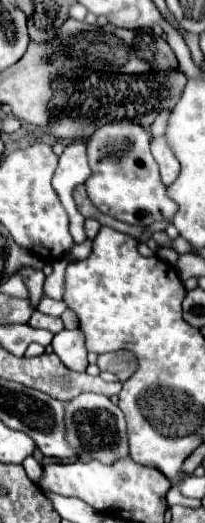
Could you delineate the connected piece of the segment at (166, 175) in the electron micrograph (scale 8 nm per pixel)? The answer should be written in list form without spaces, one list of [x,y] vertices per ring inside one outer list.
[[[161,135],[161,137],[153,137],[151,139],[151,153],[159,165],[159,171],[161,171],[161,179],[165,185],[171,185],[177,175],[179,175],[179,161],[177,157],[173,155],[167,139]]]

